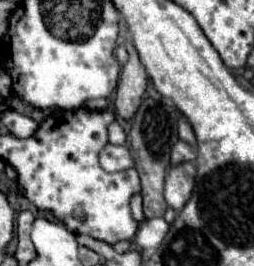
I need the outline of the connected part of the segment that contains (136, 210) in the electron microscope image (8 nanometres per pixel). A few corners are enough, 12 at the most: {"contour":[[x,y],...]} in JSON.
{"contour":[[140,193],[132,196],[132,215],[138,223],[146,219]]}

